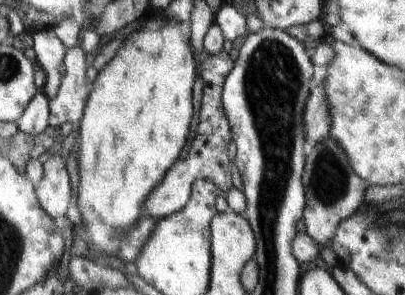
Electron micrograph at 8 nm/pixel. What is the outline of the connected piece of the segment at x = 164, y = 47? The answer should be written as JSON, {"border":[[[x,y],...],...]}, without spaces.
{"border":[[[158,16],[149,18],[145,21],[145,25],[141,27],[136,32],[129,34],[126,40],[123,42],[121,47],[115,53],[115,56],[108,61],[103,69],[97,74],[97,79],[92,83],[91,91],[89,92],[89,97],[85,102],[85,109],[83,115],[81,116],[79,123],[79,141],[80,143],[80,157],[79,157],[79,189],[77,193],[77,209],[80,211],[80,217],[83,219],[83,226],[79,224],[83,233],[81,237],[84,238],[85,242],[88,244],[89,250],[95,256],[95,259],[104,264],[101,255],[114,255],[114,245],[116,241],[120,238],[120,235],[131,225],[135,225],[137,217],[141,217],[143,213],[143,199],[155,189],[155,185],[161,183],[165,171],[179,159],[183,147],[185,147],[185,142],[187,141],[187,135],[189,135],[189,127],[191,127],[191,119],[193,119],[193,103],[192,91],[193,83],[195,83],[197,65],[194,58],[194,53],[192,48],[189,46],[190,39],[185,37],[183,29],[181,29],[181,24],[174,19],[168,18],[167,16]]]}

